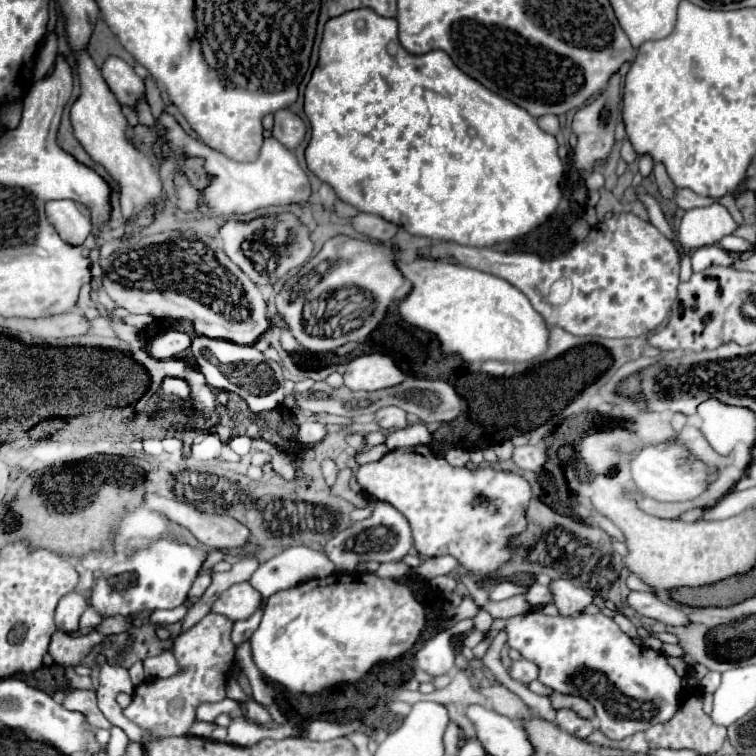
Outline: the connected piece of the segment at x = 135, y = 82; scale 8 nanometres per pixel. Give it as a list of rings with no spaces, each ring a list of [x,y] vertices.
[[[110,57],[102,65],[102,77],[108,83],[110,91],[122,105],[128,105],[136,111],[138,101],[146,101],[146,87],[144,81],[136,75],[136,71],[122,59]]]

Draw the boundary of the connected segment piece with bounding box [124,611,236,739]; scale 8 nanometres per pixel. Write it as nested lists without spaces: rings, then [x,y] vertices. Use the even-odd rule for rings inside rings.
[[[210,611],[194,627],[176,637],[172,637],[165,626],[159,626],[156,635],[161,640],[172,639],[172,651],[182,667],[182,673],[168,679],[150,679],[138,685],[132,695],[132,703],[124,709],[124,715],[140,729],[148,731],[154,739],[186,735],[194,723],[196,707],[200,703],[216,703],[226,697],[224,685],[230,677],[236,649],[230,641],[232,625],[234,623],[228,617]]]

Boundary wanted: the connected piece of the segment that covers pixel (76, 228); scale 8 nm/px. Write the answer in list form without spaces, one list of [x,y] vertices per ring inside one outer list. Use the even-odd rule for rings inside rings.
[[[52,201],[48,203],[46,211],[50,223],[56,227],[62,239],[72,245],[80,245],[86,239],[86,235],[92,231],[88,215],[82,213],[78,205],[72,201]]]

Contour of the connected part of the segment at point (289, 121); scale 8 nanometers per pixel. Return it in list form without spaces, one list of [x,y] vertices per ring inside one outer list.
[[[278,109],[274,113],[274,129],[272,135],[288,149],[294,149],[306,135],[306,125],[304,121],[294,115],[288,109]]]

